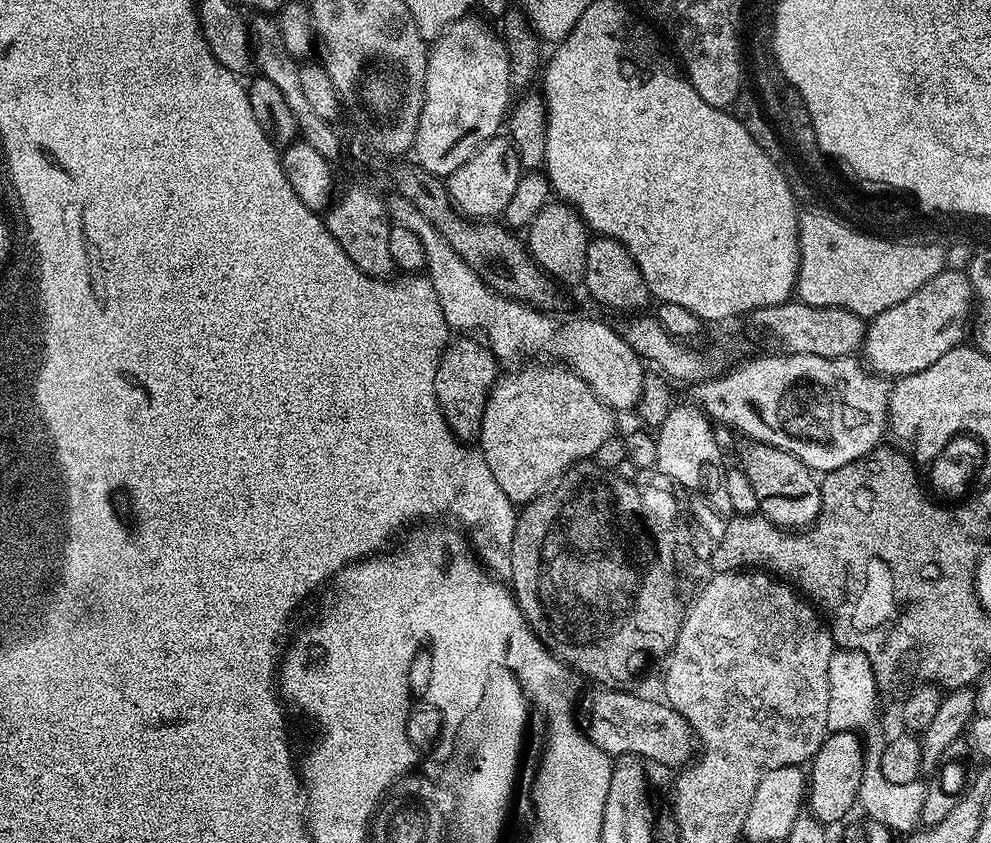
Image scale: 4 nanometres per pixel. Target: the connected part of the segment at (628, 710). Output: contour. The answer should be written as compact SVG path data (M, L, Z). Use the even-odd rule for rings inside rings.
M601 687L593 694L588 704L586 731L594 746L613 758L639 756L653 764L668 764L675 770L691 765L698 752L698 741L690 722L666 702L628 691L632 690Z

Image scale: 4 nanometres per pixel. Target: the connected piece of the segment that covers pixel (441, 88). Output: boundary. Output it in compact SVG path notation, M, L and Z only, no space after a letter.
M469 14L463 16L458 22L454 22L441 34L437 36L434 43L428 49L428 65L426 66L426 78L424 79L424 105L420 111L418 118L418 130L416 131L416 143L414 145L415 163L423 168L425 172L429 172L432 176L447 178L450 174L454 174L463 164L471 158L476 149L486 141L493 139L497 135L496 132L505 127L506 117L510 111L510 100L508 104L508 96L512 92L510 86L510 62L508 61L508 51L504 48L504 41L499 35L496 36L483 24L480 20L475 20L475 15Z

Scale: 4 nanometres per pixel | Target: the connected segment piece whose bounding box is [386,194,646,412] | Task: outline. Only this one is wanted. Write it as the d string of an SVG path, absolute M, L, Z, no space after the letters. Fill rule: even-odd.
M399 194L392 196L386 202L389 221L413 231L422 240L422 248L427 256L426 274L435 288L435 293L438 294L444 320L451 329L462 330L458 332L483 330L485 343L502 362L516 360L520 356L528 356L524 358L543 358L564 363L586 381L596 396L610 408L620 412L637 409L643 394L643 378L646 368L640 356L617 334L613 325L607 325L600 320L586 316L556 316L557 313L532 308L520 300L510 299L508 296L494 291L472 267L466 265L466 262L459 258L454 248L446 242L446 238L442 237L441 232L435 230L429 219L409 199Z

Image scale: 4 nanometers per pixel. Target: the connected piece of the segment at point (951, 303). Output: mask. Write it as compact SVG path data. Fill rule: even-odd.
M942 271L930 278L922 290L914 290L910 298L898 302L898 306L890 306L890 310L882 310L882 314L867 321L863 359L871 371L885 378L918 374L926 370L926 366L934 366L934 362L938 362L938 358L951 348L959 348L965 343L964 335L967 332L969 335L973 316L972 283L967 275Z

